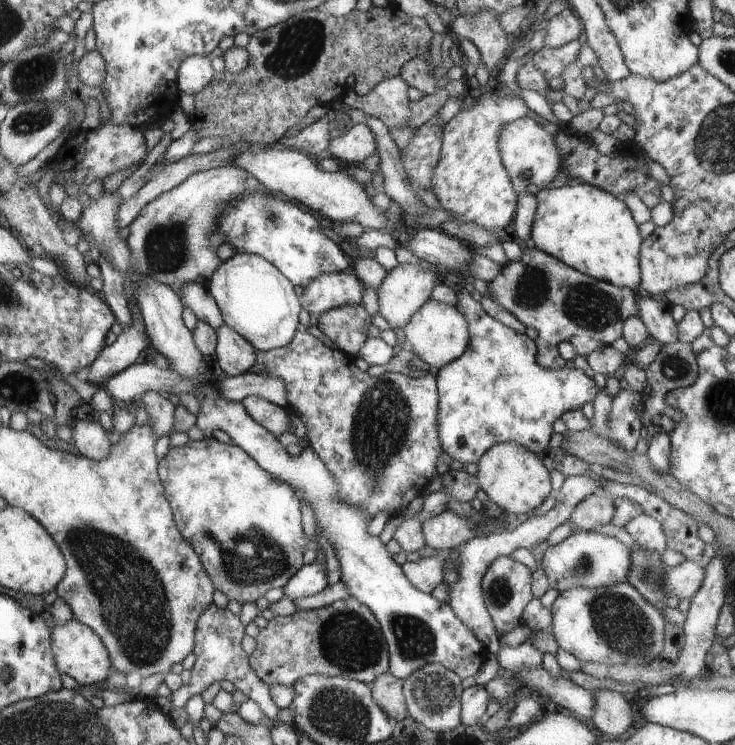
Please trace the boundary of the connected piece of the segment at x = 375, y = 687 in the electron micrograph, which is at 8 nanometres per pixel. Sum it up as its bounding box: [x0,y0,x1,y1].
[370,672,408,722]

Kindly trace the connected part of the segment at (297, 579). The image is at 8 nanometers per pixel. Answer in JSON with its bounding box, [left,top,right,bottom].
[284,561,329,600]

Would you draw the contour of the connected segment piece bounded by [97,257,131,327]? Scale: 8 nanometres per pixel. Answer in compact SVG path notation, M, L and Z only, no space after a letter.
M101 257L97 264L100 275L102 274L102 290L103 300L110 306L114 314L117 316L118 323L122 327L128 327L131 324L131 311L128 304L122 296L123 281L119 276L118 270L109 259Z

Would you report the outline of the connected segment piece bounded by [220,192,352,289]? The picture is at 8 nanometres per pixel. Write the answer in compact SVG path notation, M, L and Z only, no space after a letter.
M249 193L247 198L242 201L233 201L227 205L221 217L220 231L228 236L228 243L234 246L236 253L247 253L259 255L270 264L276 266L283 276L293 283L295 288L304 288L318 274L324 273L343 273L352 268L351 259L341 250L335 242L328 239L324 234L316 231L317 222L314 214L310 214L308 209L301 208L298 204L291 204L290 200L282 198L266 199L264 193Z

